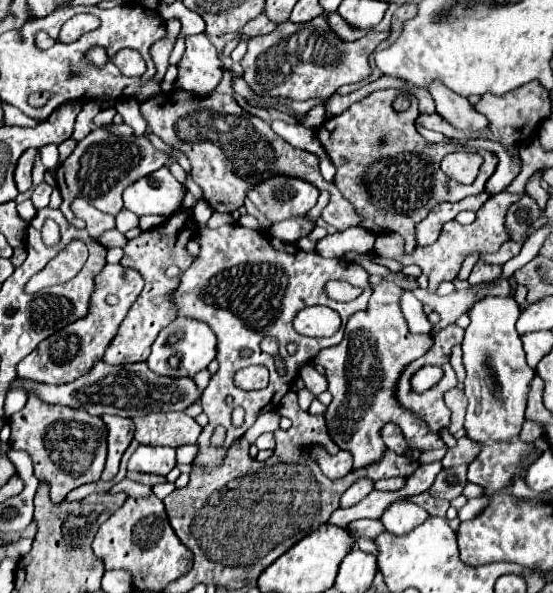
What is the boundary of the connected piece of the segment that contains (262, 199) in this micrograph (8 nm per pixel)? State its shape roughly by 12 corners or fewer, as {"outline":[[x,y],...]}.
{"outline":[[273,177],[249,199],[273,225],[305,217],[317,203],[313,185]]}

